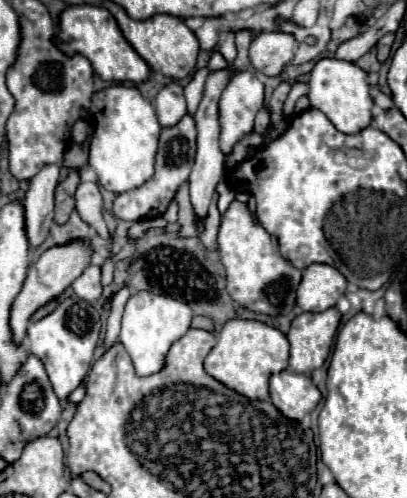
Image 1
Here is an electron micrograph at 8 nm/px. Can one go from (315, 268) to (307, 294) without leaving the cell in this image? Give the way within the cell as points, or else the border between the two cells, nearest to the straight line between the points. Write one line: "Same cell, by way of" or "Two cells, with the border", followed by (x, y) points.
Same cell, by way of (313, 294)

